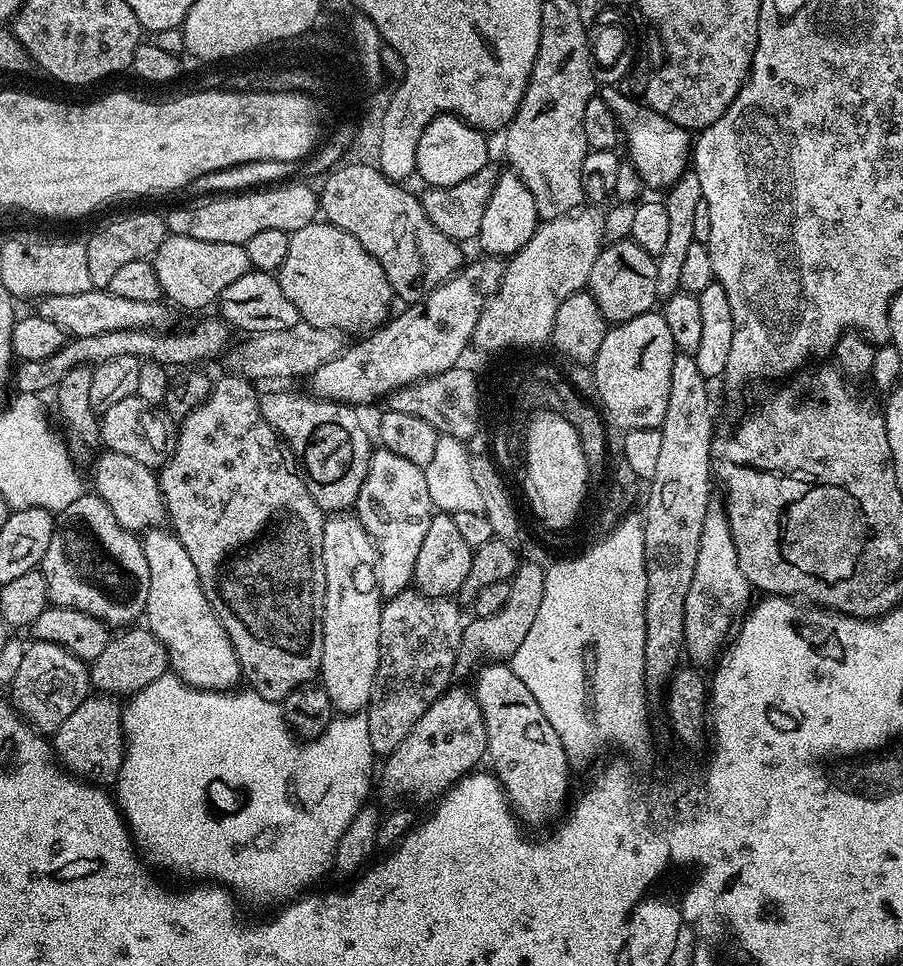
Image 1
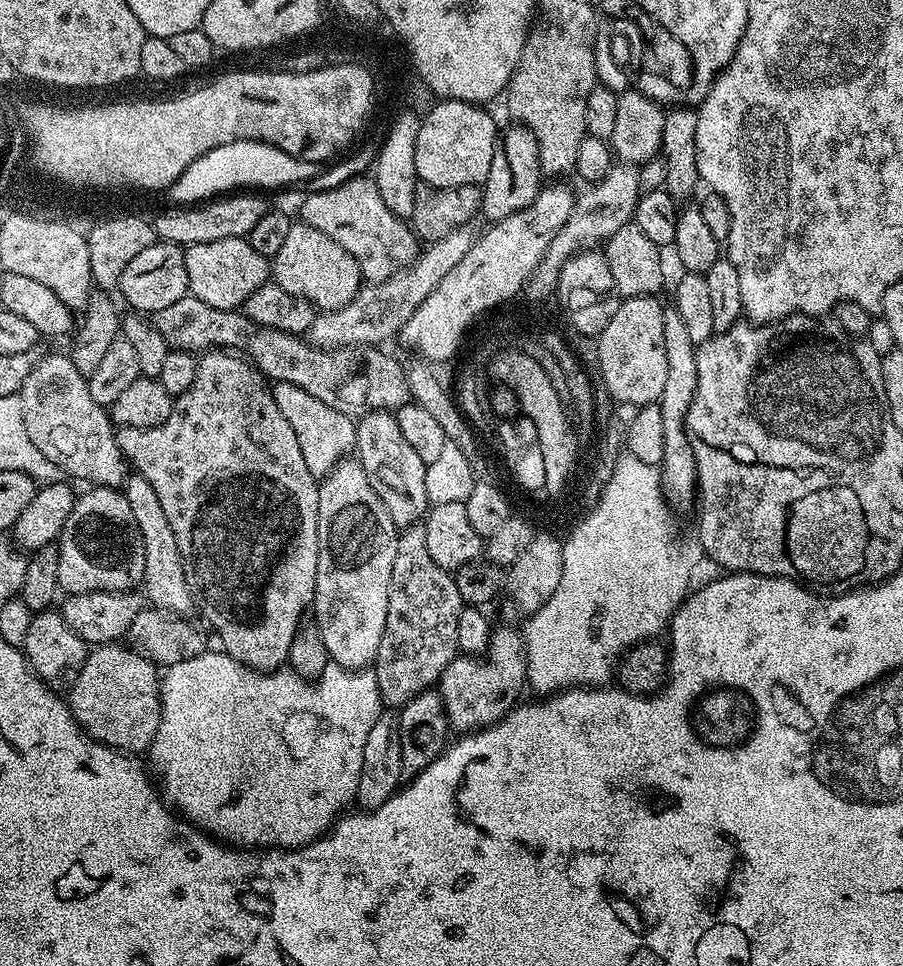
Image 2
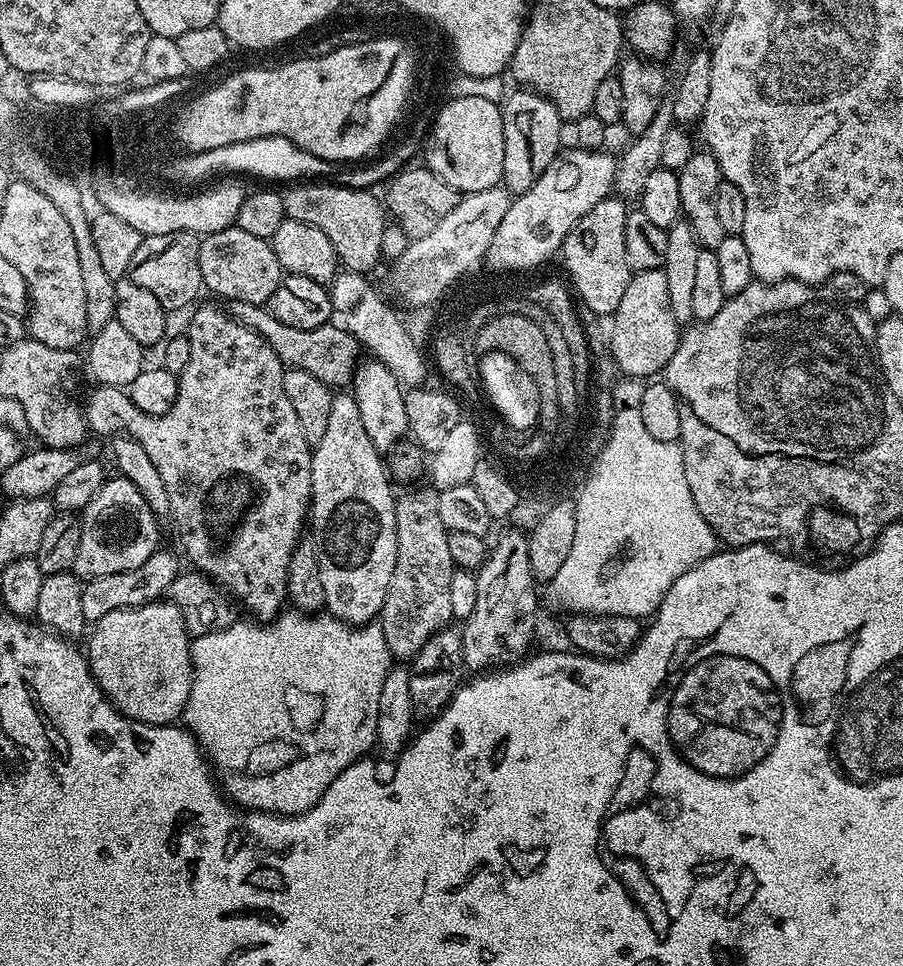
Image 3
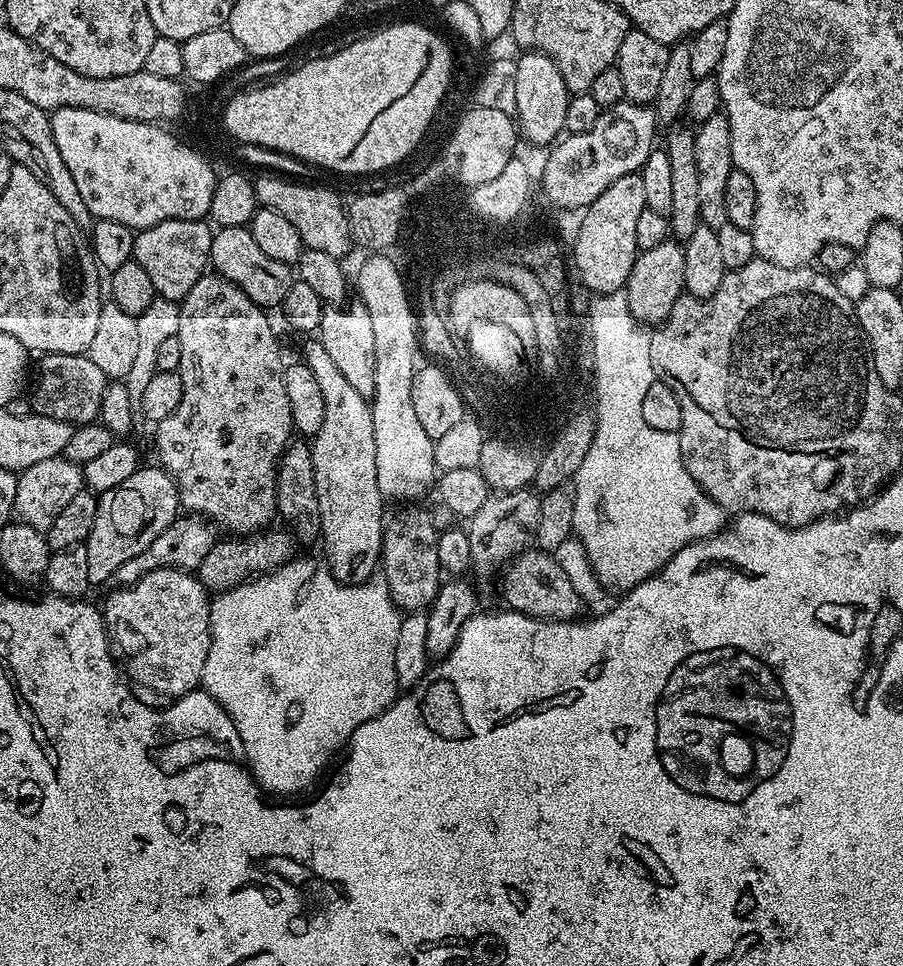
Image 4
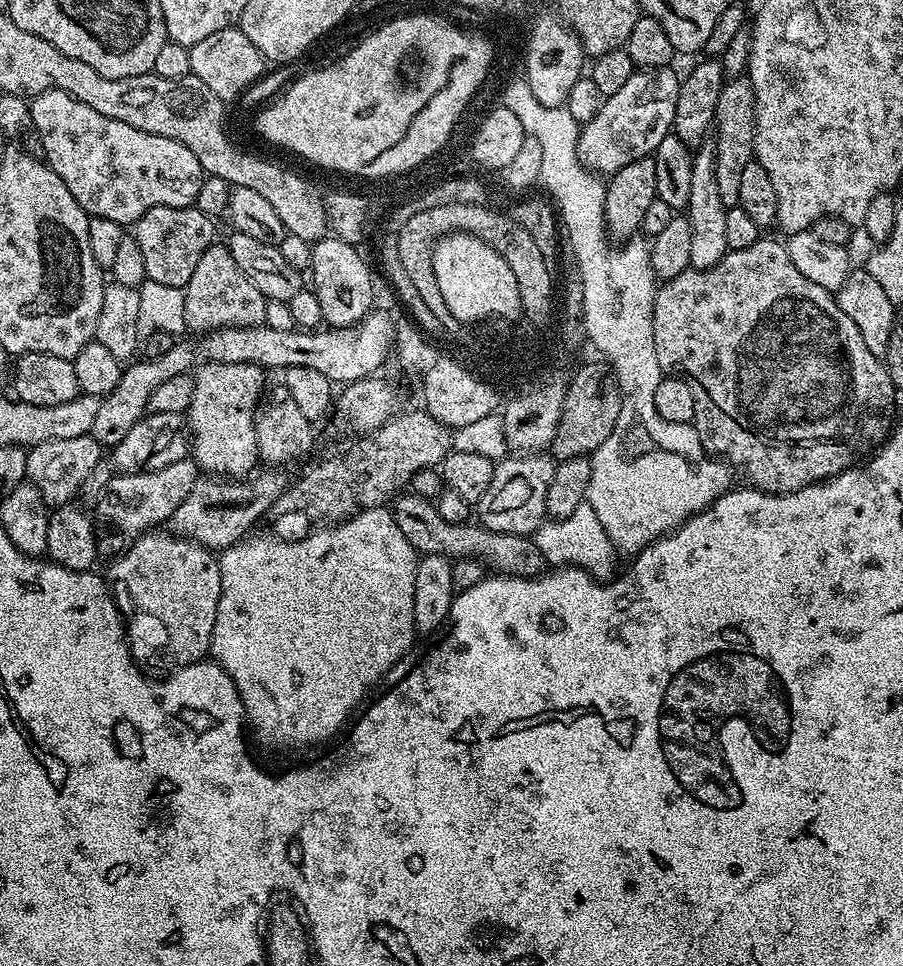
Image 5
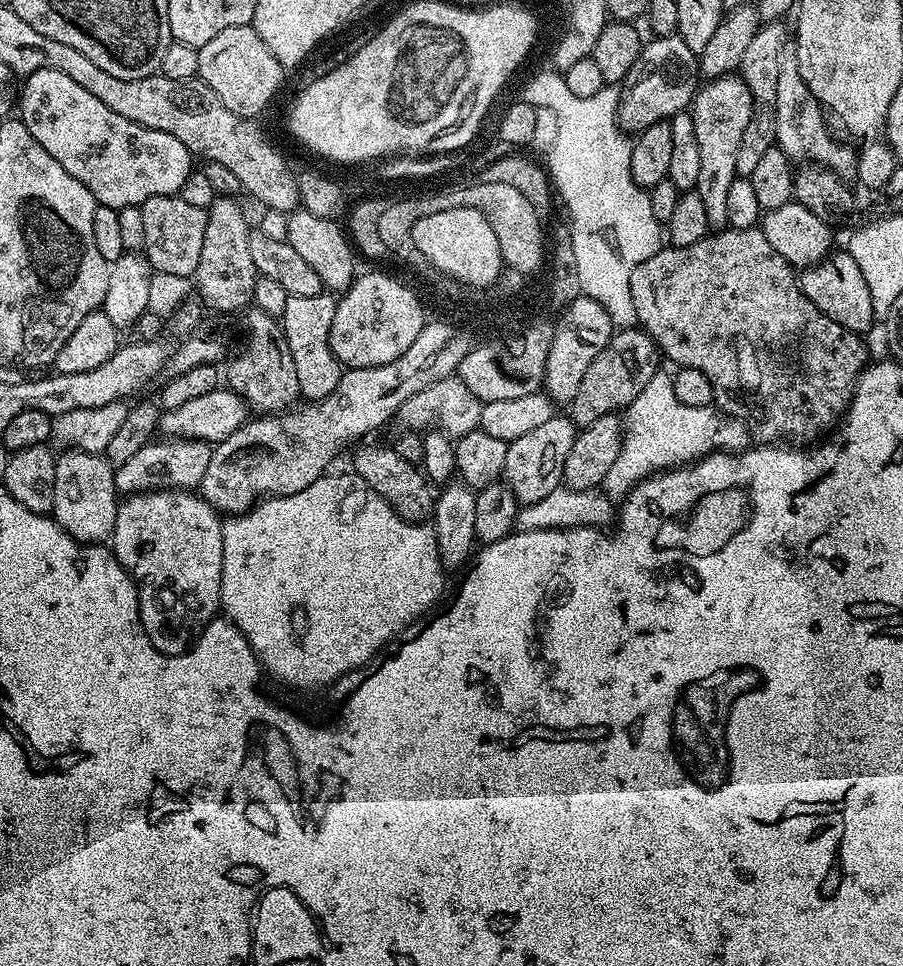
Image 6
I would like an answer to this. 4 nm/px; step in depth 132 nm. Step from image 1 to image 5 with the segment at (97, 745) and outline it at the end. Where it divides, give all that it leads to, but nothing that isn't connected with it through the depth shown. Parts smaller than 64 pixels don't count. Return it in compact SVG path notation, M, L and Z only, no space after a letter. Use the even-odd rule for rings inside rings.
M149 530L133 540L113 560L116 561L106 571L106 579L126 621L132 659L152 674L171 674L205 659L212 647L214 618L218 614L218 598L222 594L222 574L217 553L171 531Z

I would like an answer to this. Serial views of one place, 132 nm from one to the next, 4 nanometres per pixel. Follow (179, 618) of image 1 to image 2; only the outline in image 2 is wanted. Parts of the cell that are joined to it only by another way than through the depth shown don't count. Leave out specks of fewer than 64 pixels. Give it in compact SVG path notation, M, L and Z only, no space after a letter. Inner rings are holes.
M132 474L125 479L122 491L126 502L130 502L134 522L142 534L142 546L146 558L142 588L151 607L165 614L188 614L188 611L193 611L194 608L192 591L186 582L186 570L182 554L178 554L178 542L174 538L174 530L170 530L170 521L162 511L162 502L158 502L158 494L154 494L154 486L150 486L146 478Z

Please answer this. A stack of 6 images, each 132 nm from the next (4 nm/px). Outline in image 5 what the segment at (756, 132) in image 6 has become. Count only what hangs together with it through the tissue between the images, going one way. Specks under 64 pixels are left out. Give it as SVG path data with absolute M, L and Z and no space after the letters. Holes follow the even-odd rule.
M747 75L729 79L725 83L722 94L718 94L718 106L714 121L714 143L716 145L714 172L718 174L718 194L722 194L722 202L727 209L739 205L738 189L742 179L742 166L753 163L752 143L755 137L756 99L752 84L748 81Z

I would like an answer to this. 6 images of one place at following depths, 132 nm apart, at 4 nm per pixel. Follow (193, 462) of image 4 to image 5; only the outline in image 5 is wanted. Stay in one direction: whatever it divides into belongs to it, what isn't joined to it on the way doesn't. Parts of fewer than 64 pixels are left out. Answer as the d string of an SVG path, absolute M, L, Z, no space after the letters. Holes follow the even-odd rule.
M214 242L202 254L198 267L190 277L190 282L183 289L185 296L185 322L187 331L207 334L214 328L252 328L264 323L265 298L238 270L238 262L230 256L230 250L220 242ZM214 360L202 364L192 376L194 398L190 398L186 413L191 459L195 460L201 473L217 478L243 478L258 464L260 451L256 441L256 414L266 392L265 369L246 362Z

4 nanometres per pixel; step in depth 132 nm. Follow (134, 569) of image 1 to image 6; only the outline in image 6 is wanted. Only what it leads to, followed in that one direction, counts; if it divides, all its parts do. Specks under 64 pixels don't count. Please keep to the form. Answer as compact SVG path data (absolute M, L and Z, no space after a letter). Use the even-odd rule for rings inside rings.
M164 438L157 442L150 442L138 450L138 454L126 458L115 469L116 490L120 494L135 494L137 492L155 492L157 490L196 490L199 489L202 477L206 475L206 469L210 467L213 445L204 440L182 440L179 438Z

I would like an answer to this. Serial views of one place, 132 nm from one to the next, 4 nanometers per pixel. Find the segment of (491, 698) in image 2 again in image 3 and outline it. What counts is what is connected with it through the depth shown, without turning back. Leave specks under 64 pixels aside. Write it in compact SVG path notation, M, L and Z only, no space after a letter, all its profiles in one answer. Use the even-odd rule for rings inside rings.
M507 530L492 544L484 560L484 564L475 573L477 580L477 597L470 618L463 621L462 635L462 664L465 669L473 668L473 673L480 674L485 670L500 670L511 666L527 657L536 636L536 587L538 581L530 570L530 550L528 538L523 531Z

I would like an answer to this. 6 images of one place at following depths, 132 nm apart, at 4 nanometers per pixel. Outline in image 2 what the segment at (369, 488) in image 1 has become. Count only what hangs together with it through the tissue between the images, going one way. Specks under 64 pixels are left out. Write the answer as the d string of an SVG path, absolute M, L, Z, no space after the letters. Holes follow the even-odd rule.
M391 411L370 412L359 417L354 452L362 470L366 470L366 478L370 478L374 494L382 498L382 506L396 523L397 529L403 530L412 524L421 523L430 507L426 494L426 466L422 458L418 458L418 453L406 443L406 438L402 438L402 430L398 430L398 422Z

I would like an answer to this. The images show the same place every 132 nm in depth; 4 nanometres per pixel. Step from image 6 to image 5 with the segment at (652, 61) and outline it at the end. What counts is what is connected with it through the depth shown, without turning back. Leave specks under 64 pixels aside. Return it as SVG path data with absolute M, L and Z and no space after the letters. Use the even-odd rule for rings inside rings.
M667 66L633 71L631 78L622 85L622 90L604 97L602 110L594 114L589 124L583 125L580 134L580 161L589 170L597 174L611 174L622 170L622 166L630 166L630 162L638 162L638 158L652 156L658 142L662 142L662 138L669 136L674 122L674 110L678 106L678 90L681 81L681 77L675 76L671 70L672 68Z

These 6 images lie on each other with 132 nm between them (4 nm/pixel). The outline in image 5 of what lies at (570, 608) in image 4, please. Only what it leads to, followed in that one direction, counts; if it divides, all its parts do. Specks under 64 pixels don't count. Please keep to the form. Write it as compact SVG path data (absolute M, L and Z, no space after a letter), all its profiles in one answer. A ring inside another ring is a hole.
M407 494L397 495L394 515L398 530L406 534L406 542L420 554L438 554L453 561L476 559L483 561L493 573L505 576L539 576L545 571L546 561L532 538L505 532L491 532L476 522L448 524L431 499Z

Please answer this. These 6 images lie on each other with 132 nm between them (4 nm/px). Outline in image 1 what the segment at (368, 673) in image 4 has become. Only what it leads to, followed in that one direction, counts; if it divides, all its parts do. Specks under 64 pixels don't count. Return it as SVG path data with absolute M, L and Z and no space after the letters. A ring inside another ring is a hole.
M175 674L154 678L150 686L138 690L122 708L126 751L120 772L114 781L114 789L116 788L114 799L120 813L124 815L124 822L128 825L128 831L131 832L137 849L153 865L156 863L160 868L181 872L184 876L200 876L196 878L203 878L208 882L222 882L223 887L231 890L237 897L245 896L256 904L272 904L275 900L288 902L299 897L305 890L311 889L308 887L327 868L333 867L336 847L342 834L346 834L346 826L350 826L354 814L358 814L358 810L365 807L367 800L364 799L368 796L368 787L371 784L373 787L374 784L374 772L372 776L374 753L370 746L368 717L364 714L337 715L324 727L319 736L301 742L284 720L283 707L277 701L262 698L262 694L251 690L240 691L205 692L203 688L190 687L185 680L181 680Z

